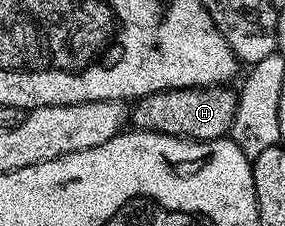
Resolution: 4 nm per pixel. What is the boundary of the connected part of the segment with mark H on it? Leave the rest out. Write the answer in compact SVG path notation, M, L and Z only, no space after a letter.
M231 86L174 88L168 92L154 92L148 96L139 97L130 105L129 120L141 132L164 132L170 136L186 136L189 140L221 140L231 131L233 118L237 114L238 101L236 89Z

